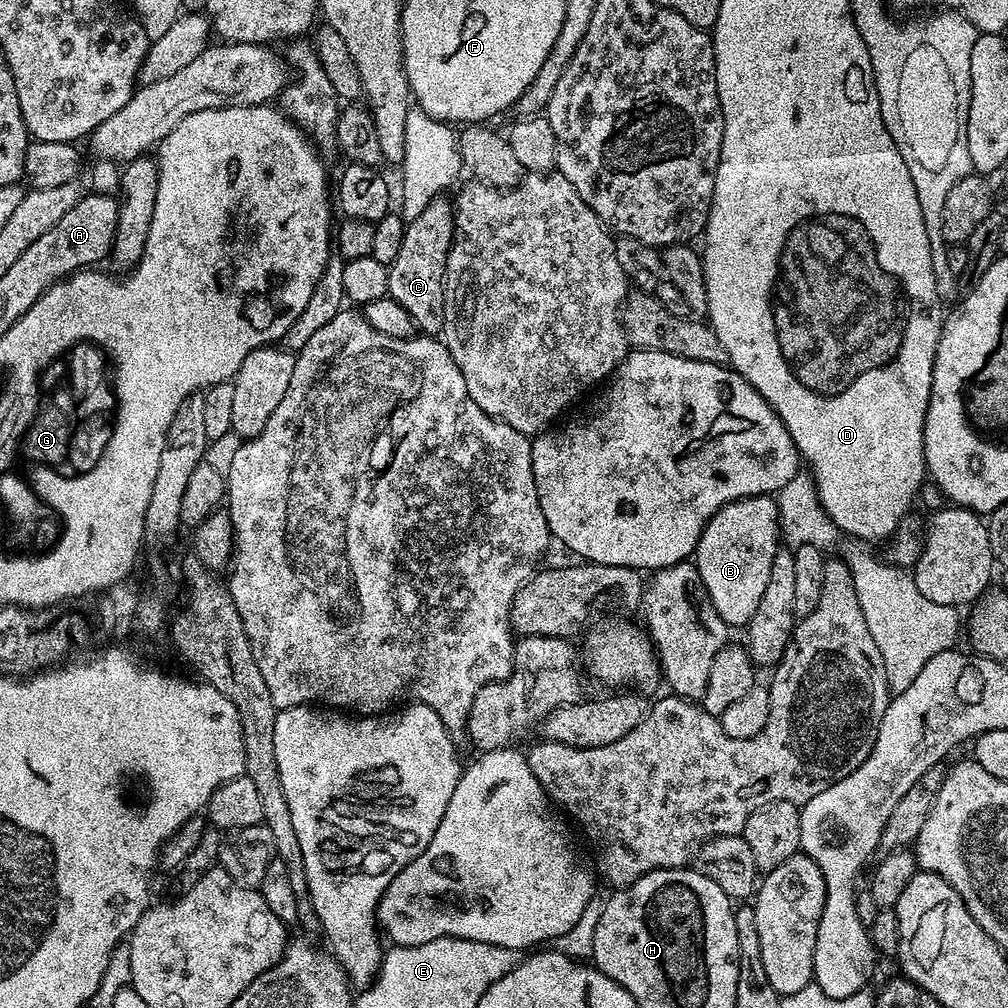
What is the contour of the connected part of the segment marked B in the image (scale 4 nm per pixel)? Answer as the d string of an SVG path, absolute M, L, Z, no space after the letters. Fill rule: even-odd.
M771 495L730 502L710 518L696 543L694 563L714 609L728 626L747 625L770 578L770 562L778 551L780 519ZM777 540L777 544L776 544Z

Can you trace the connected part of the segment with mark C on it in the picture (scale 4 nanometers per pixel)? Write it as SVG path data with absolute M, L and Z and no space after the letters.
M444 199L430 202L418 218L407 221L398 258L388 265L388 295L406 310L417 333L431 337L444 330L444 271L454 227L453 201Z

